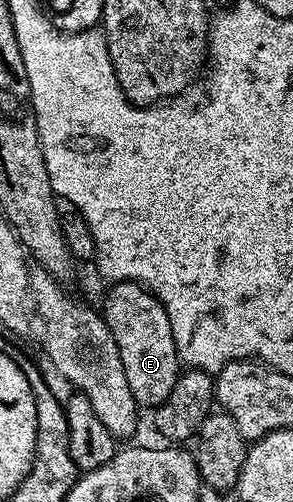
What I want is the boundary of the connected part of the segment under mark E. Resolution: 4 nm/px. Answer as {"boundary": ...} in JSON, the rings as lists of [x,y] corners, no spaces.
{"boundary":[[[115,282],[109,289],[100,305],[100,313],[120,348],[120,364],[124,364],[128,388],[132,388],[132,396],[139,407],[153,408],[164,404],[180,373],[178,349],[172,336],[172,324],[168,324],[168,312],[162,307],[162,301],[139,282]]]}

